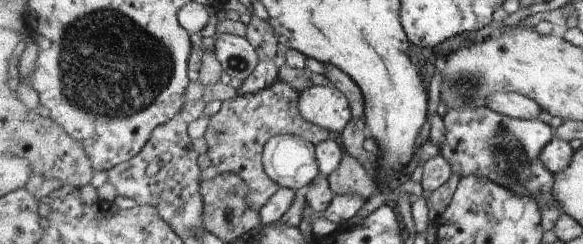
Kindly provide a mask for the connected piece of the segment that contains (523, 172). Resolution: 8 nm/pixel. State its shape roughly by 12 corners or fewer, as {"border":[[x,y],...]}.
{"border":[[489,107],[449,110],[440,153],[565,213],[541,161],[553,128]]}

